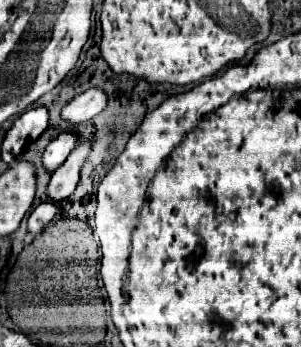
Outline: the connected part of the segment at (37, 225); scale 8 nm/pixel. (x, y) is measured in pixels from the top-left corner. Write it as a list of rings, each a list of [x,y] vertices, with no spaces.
[[[44,202],[40,206],[36,206],[28,218],[28,232],[30,234],[38,234],[44,230],[44,226],[54,218],[54,214],[58,212],[56,204],[52,202]]]

